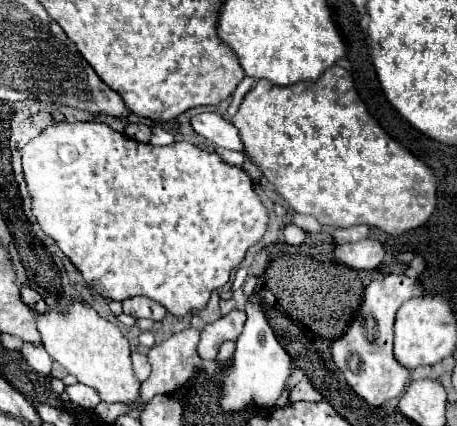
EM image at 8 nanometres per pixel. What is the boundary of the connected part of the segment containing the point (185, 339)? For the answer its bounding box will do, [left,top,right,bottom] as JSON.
[140,328,200,402]

